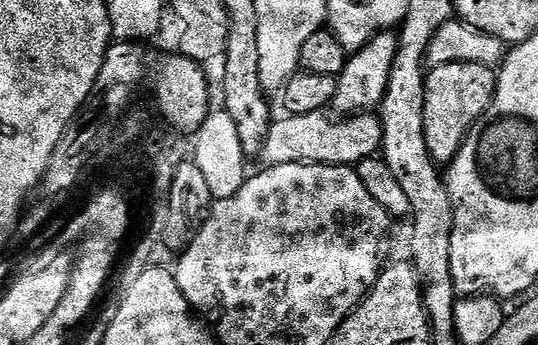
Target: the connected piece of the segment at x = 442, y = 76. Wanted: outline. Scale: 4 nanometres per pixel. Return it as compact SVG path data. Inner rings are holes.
M441 63L432 66L425 78L423 120L429 153L436 163L447 165L455 158L467 132L474 128L479 116L485 114L491 104L497 75L483 63Z

